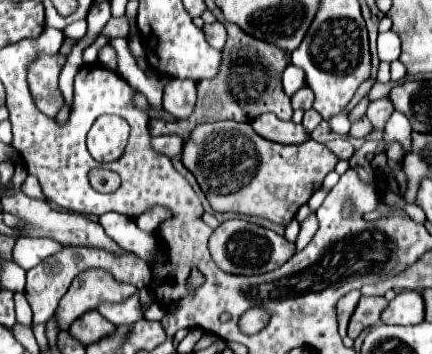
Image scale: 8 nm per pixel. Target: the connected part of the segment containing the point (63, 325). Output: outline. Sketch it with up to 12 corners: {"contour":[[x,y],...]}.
{"contour":[[86,270],[62,296],[54,318],[60,330],[100,302],[122,302],[146,288],[120,284],[104,270]]}

